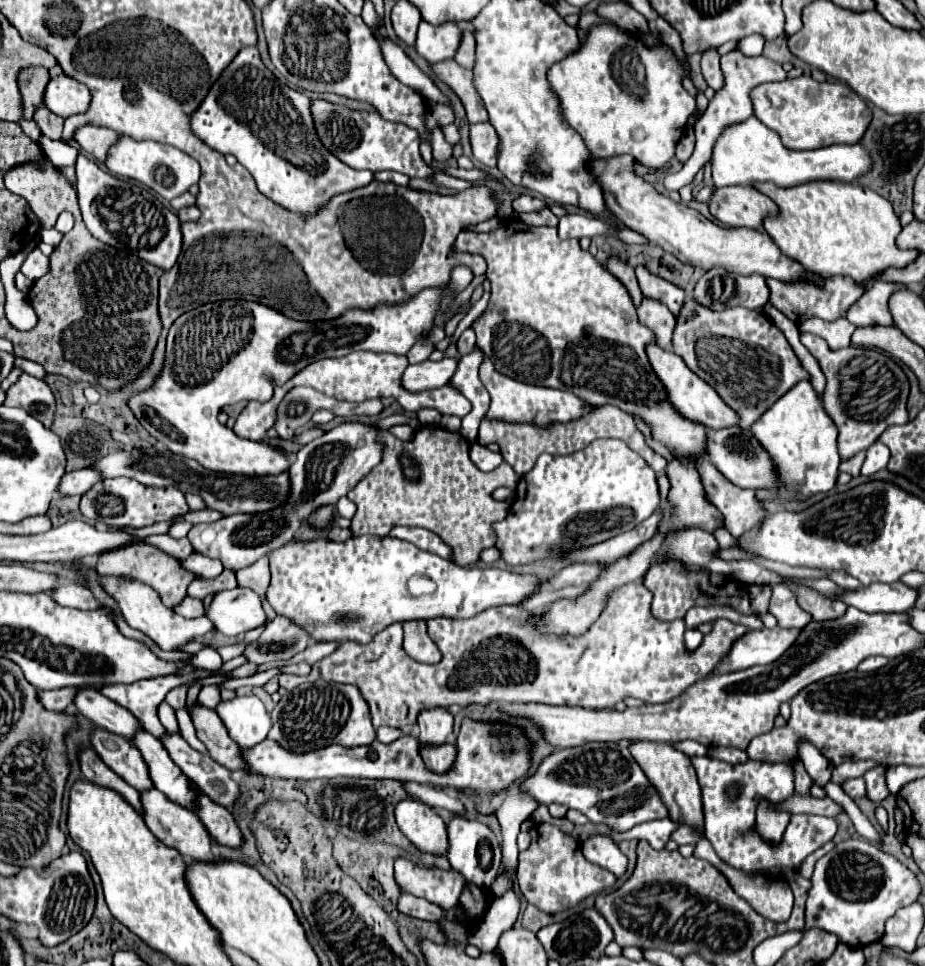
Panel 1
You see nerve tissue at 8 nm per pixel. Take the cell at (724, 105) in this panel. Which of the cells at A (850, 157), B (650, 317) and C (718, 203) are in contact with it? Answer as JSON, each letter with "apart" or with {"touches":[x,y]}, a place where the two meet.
{"A":{"touches":[724,131]},"B":"apart","C":"apart"}

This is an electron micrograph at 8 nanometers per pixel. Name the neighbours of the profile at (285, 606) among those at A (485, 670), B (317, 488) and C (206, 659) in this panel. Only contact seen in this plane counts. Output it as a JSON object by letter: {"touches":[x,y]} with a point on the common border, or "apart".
{"A":{"touches":[472,616]},"B":{"touches":[281,546]},"C":"apart"}

